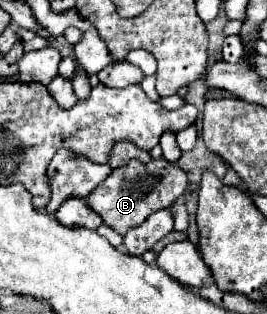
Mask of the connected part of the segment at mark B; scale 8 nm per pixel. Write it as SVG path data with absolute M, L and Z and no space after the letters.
M133 158L125 166L115 168L101 186L91 190L85 196L87 206L103 218L103 224L117 230L121 236L127 234L129 228L135 228L151 214L151 200L177 200L187 188L187 176L177 164L169 164L165 158L149 160L143 164Z

